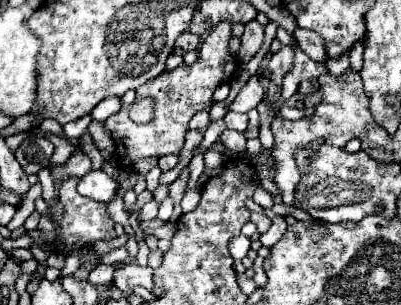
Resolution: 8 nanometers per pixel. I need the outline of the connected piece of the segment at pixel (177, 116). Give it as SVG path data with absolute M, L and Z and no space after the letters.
M220 22L218 26L214 26L208 36L204 36L202 40L202 48L200 48L200 56L194 64L190 66L178 66L170 72L162 72L156 80L150 80L148 84L142 84L136 90L136 98L152 98L154 100L154 118L146 124L136 124L130 120L128 110L130 106L122 106L120 112L116 112L114 116L110 116L104 126L112 132L112 138L116 142L118 152L124 152L128 162L136 162L138 158L146 158L146 156L166 156L166 154L180 154L182 146L184 146L184 136L186 136L186 126L190 122L190 118L200 112L206 110L210 112L212 108L212 92L224 84L230 76L234 76L240 68L236 56L228 50L232 38L232 22Z

